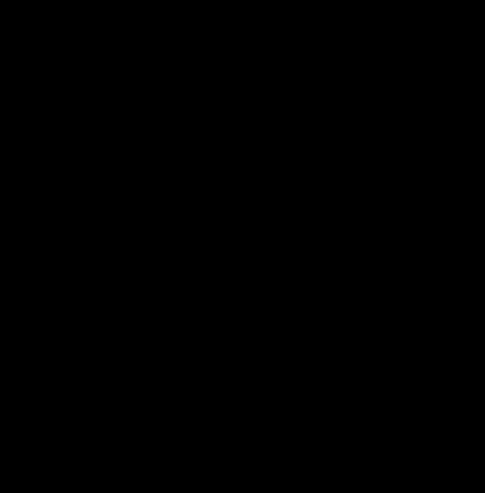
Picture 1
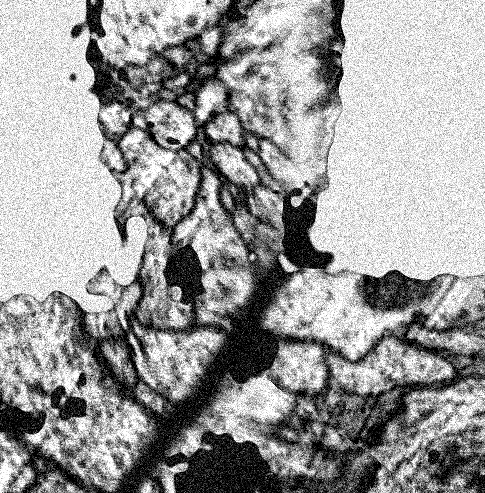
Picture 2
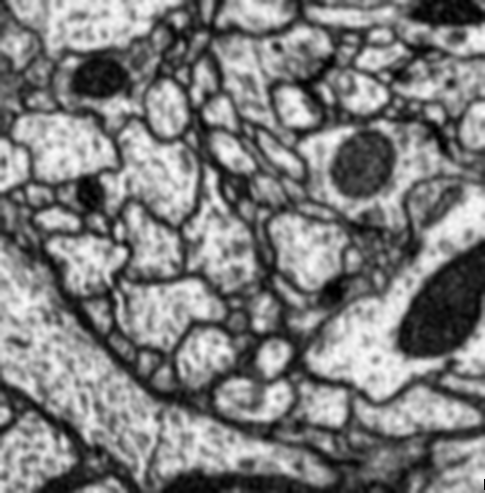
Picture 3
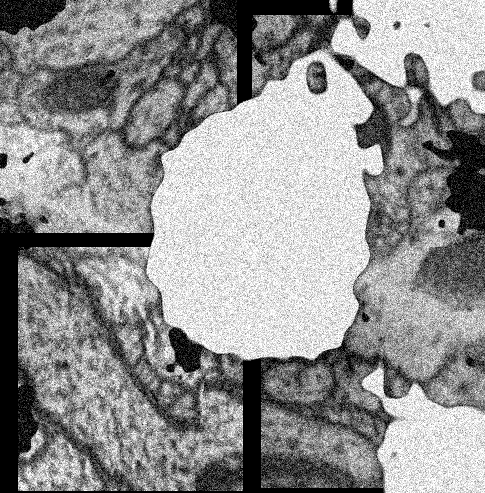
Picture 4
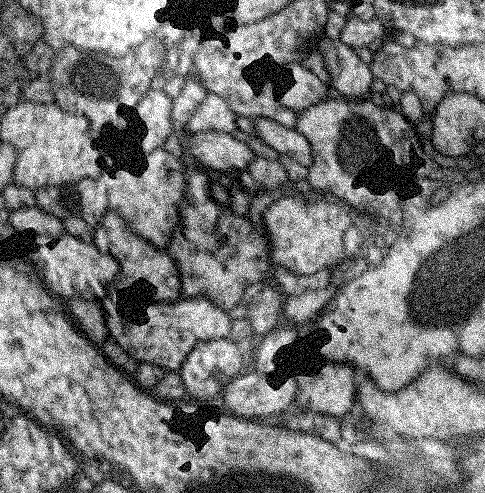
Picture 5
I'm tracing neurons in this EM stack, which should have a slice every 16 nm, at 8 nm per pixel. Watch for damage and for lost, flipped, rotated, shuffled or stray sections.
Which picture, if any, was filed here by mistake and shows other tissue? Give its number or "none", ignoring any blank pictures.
none

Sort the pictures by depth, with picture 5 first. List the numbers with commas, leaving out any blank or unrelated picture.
5, 4, 3, 2

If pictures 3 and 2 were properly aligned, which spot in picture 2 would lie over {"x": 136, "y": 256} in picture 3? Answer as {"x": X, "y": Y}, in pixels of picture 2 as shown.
{"x": 147, "y": 297}

